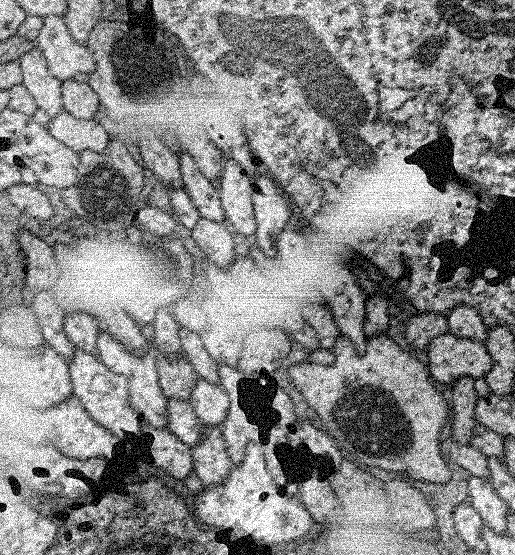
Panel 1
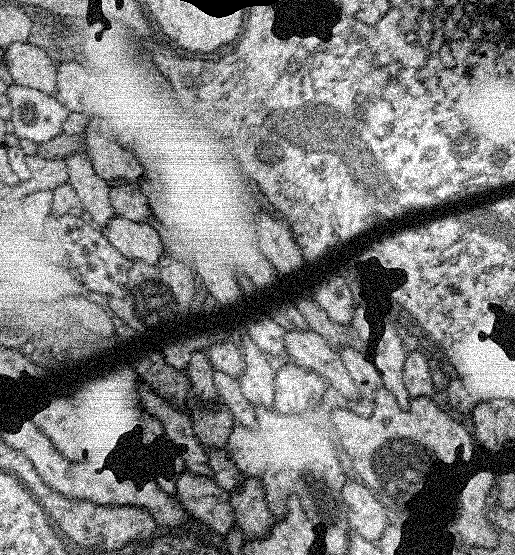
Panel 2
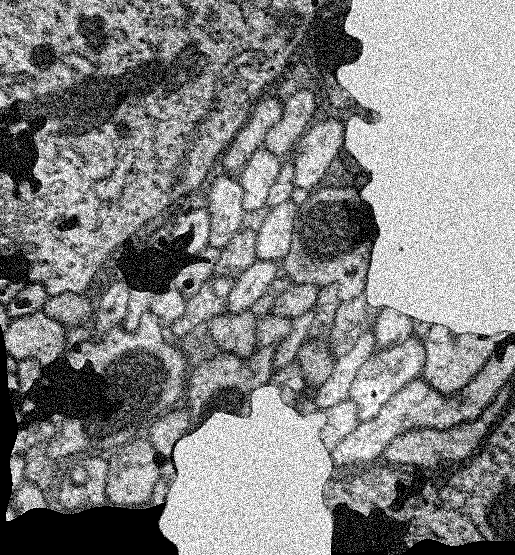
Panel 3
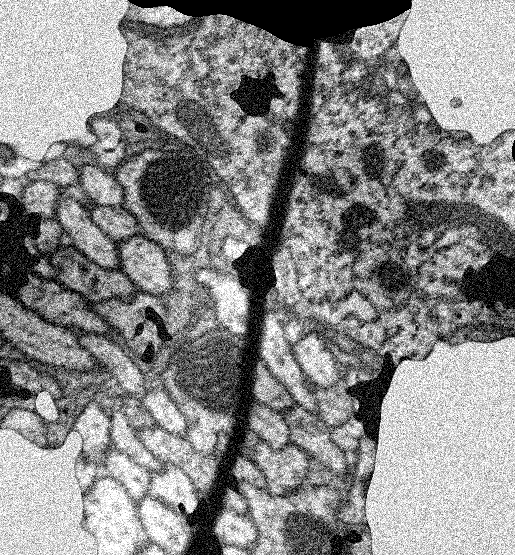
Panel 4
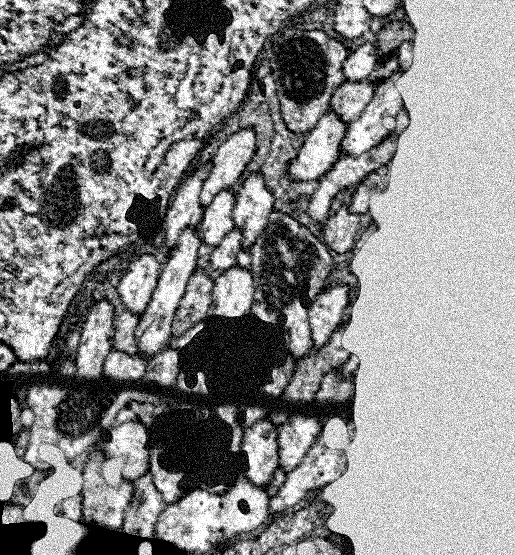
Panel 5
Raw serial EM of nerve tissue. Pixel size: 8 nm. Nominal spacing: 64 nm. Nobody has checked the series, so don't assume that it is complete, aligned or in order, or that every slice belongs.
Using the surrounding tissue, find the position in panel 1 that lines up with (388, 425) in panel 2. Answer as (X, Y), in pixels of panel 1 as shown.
(350, 374)

